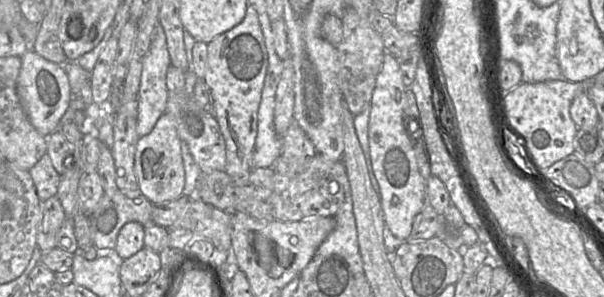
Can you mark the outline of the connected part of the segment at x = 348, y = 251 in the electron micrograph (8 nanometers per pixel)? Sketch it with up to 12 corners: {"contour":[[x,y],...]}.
{"contour":[[351,191],[315,255],[340,255],[364,274]]}

